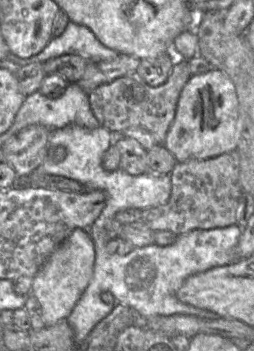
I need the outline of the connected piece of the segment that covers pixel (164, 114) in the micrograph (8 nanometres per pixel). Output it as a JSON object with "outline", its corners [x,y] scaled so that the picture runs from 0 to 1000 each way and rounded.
{"outline":[[[693,168],[661,225],[630,245],[594,248],[531,211],[469,219],[402,239],[346,268],[358,313],[394,359],[472,382],[512,362],[583,370],[622,410],[642,410],[677,353],[717,254],[752,219],[736,174]]]}

